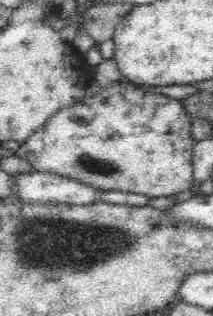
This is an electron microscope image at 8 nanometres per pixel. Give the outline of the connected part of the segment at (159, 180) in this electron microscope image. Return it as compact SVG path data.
M125 79L102 89L95 96L84 97L78 104L60 109L33 136L22 143L16 155L27 161L34 171L80 181L101 191L140 194L145 198L172 197L193 186L192 121L182 101L138 89Z

